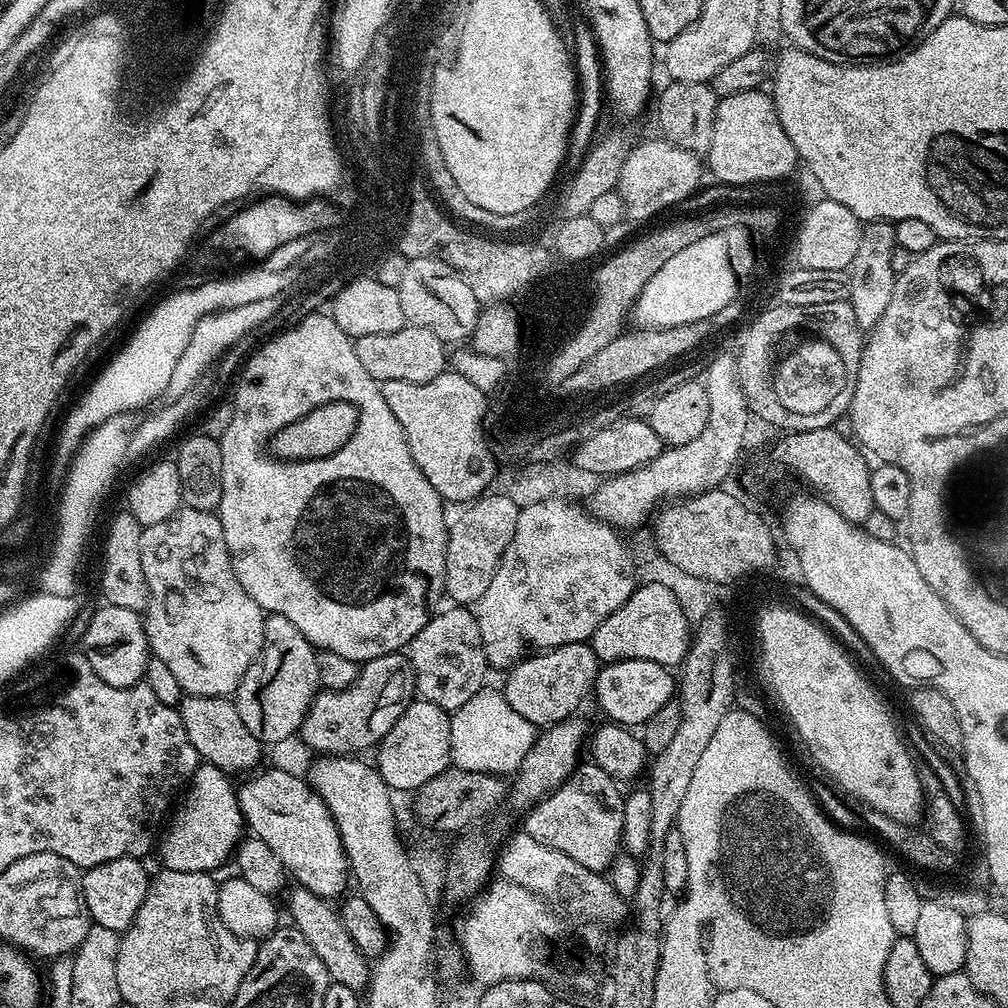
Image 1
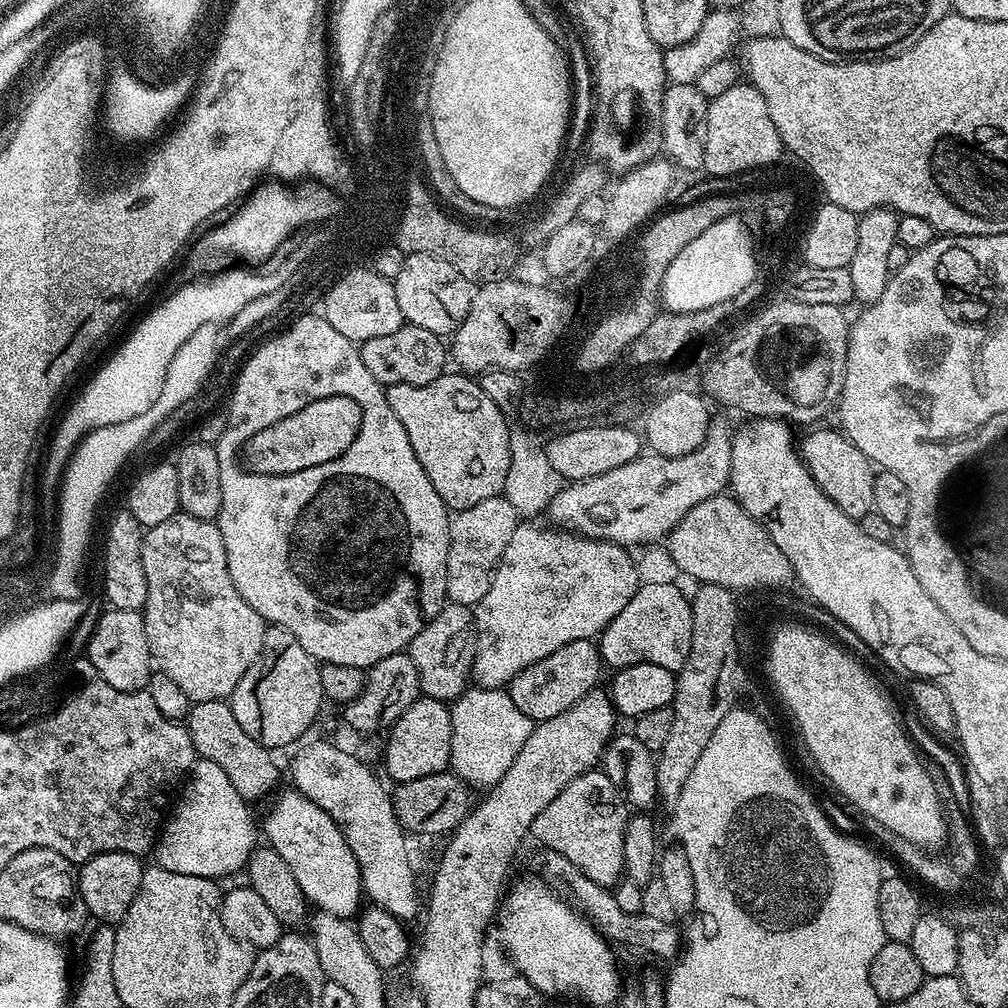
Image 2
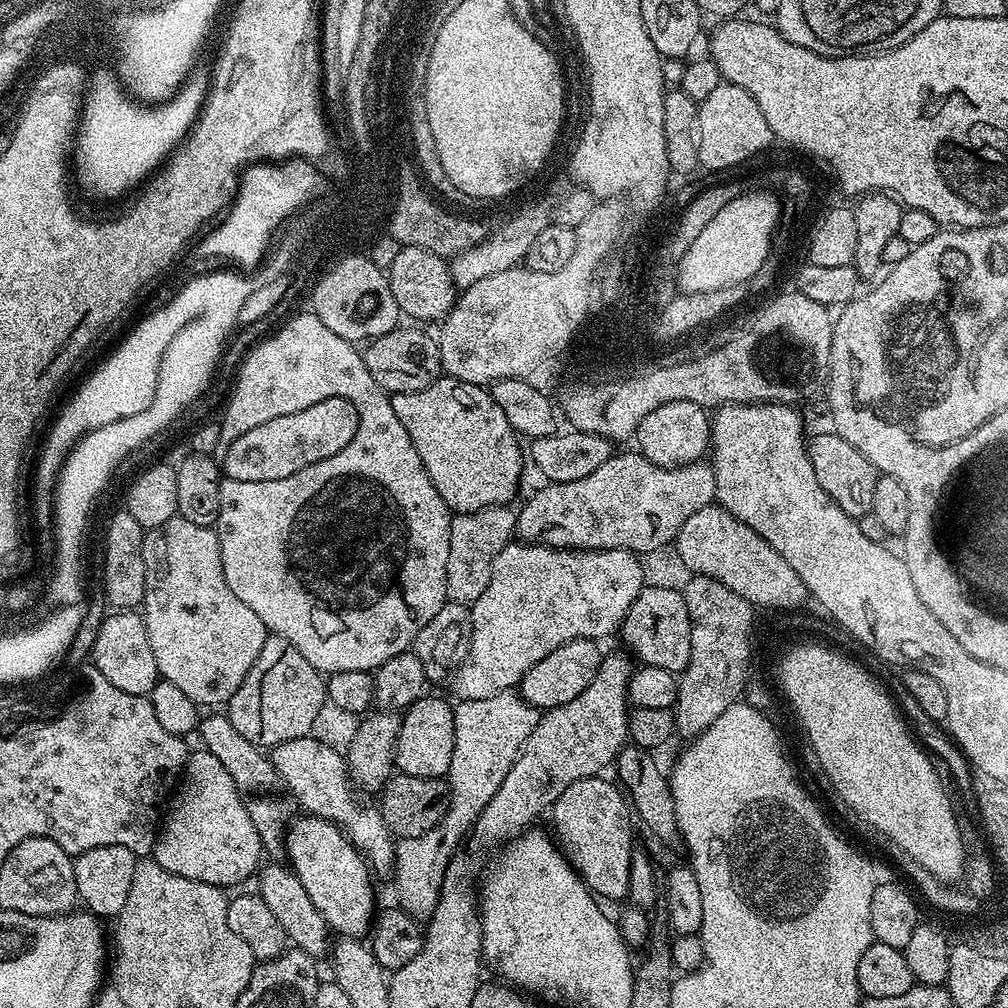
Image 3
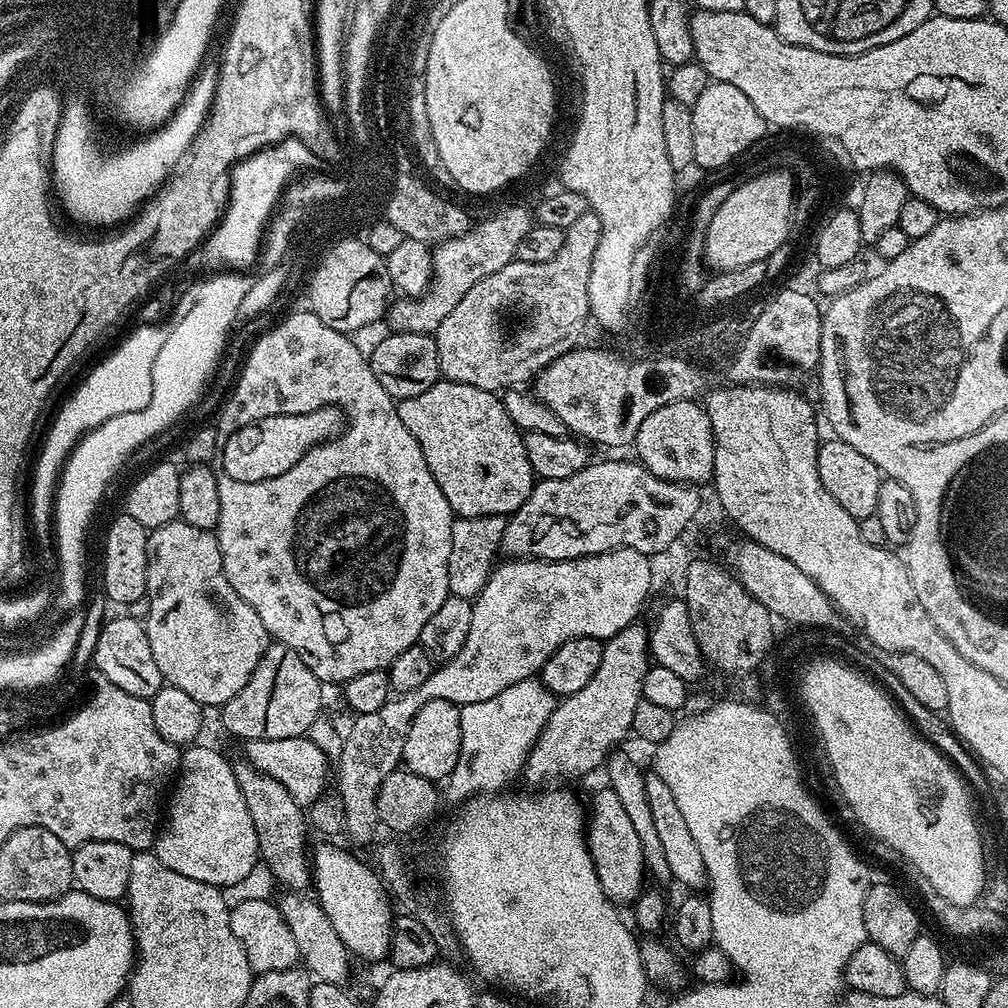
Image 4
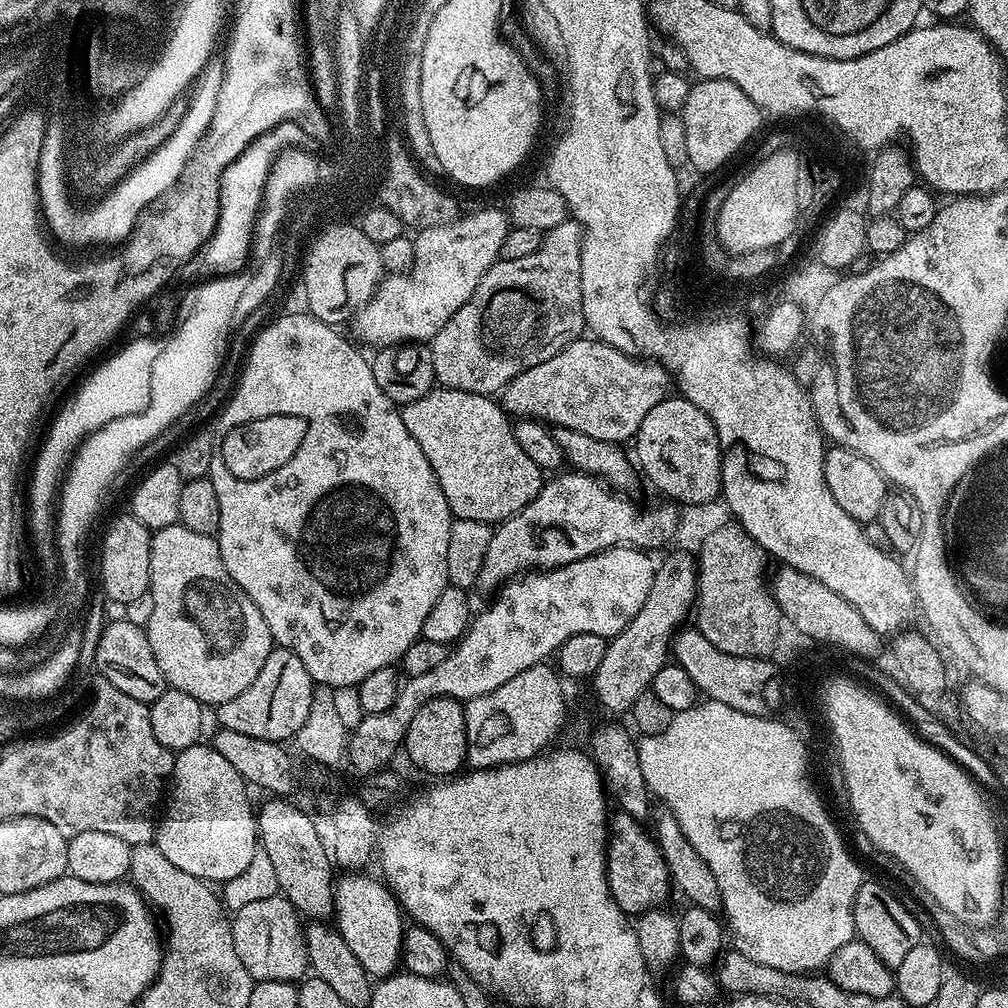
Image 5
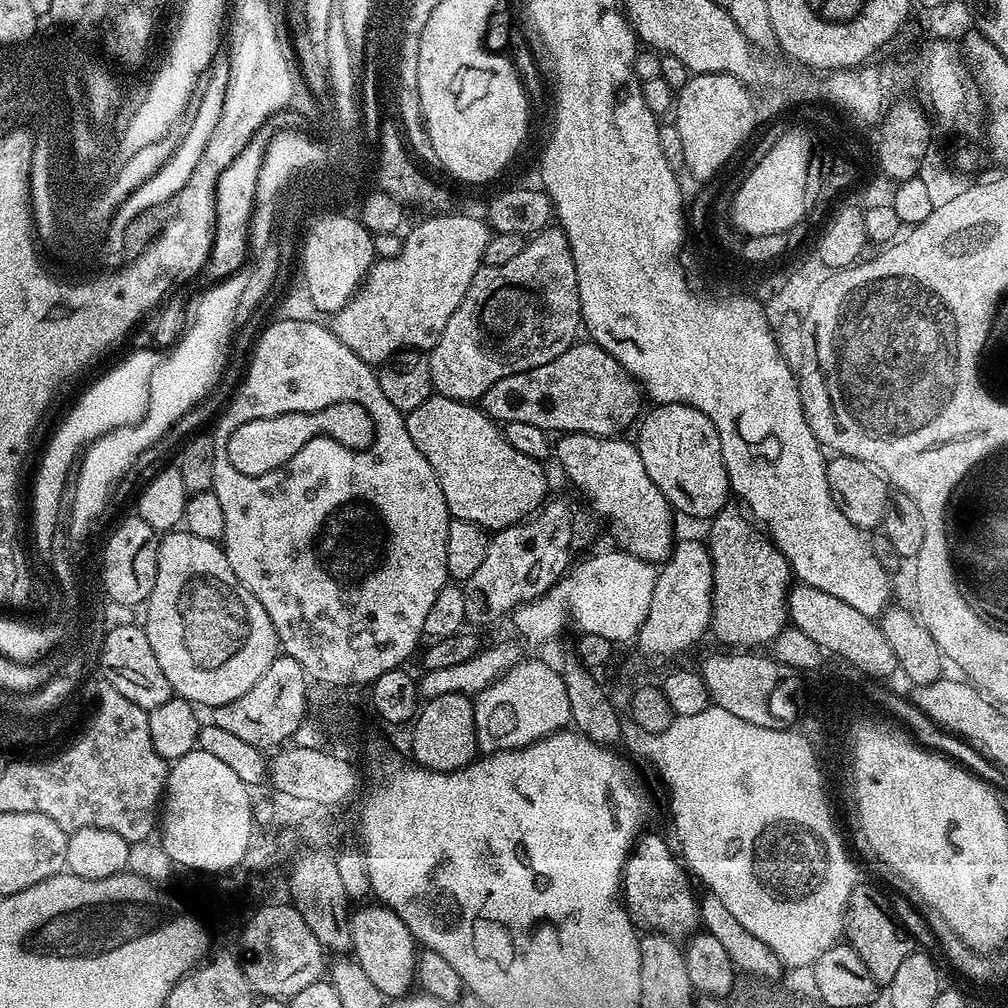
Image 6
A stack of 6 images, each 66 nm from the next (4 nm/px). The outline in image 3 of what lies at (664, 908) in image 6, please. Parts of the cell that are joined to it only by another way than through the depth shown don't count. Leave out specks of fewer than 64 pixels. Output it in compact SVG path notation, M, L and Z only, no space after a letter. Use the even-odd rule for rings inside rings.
M603 775L591 776L566 786L566 790L562 790L562 794L551 806L551 831L566 849L573 868L579 872L589 890L601 901L620 900L628 896L630 862L634 847L634 816L625 793L615 783L612 785L604 779Z

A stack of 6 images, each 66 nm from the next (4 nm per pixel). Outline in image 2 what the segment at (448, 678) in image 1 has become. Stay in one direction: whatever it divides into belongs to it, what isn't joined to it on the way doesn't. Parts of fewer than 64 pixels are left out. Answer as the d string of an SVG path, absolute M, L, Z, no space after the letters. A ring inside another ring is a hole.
M445 603L440 613L425 623L406 649L420 675L421 693L435 700L455 702L469 687L477 639L473 609L467 604Z

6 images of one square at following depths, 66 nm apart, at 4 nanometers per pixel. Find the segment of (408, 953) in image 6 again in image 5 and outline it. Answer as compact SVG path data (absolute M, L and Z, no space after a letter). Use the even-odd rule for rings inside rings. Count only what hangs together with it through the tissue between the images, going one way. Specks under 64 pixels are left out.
M344 874L335 881L332 893L334 905L334 927L342 934L346 946L354 950L354 958L362 962L365 972L372 978L387 978L397 971L398 965L402 960L404 950L404 930L406 927L405 917L402 915L400 903L392 893L391 888L383 879L375 880L368 874Z

